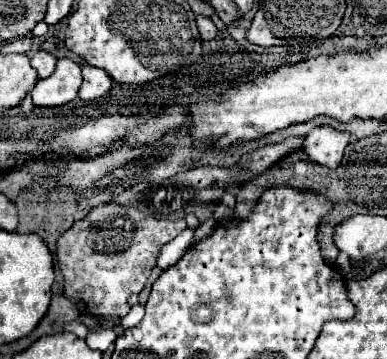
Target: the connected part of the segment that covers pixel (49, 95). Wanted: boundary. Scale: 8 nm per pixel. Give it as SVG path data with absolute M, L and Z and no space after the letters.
M61 58L55 72L35 84L31 98L35 106L61 106L77 98L79 86L81 66L69 58Z

